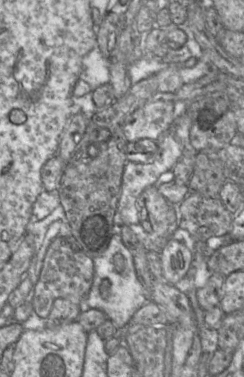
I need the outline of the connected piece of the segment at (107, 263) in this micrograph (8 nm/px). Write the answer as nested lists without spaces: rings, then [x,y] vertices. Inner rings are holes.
[[[114,224],[114,234],[110,239],[108,247],[100,256],[92,258],[94,261],[94,275],[91,288],[84,299],[84,306],[103,311],[118,330],[125,330],[135,312],[144,306],[149,299],[145,295],[143,286],[136,274],[133,255],[123,244],[119,233],[120,227]],[[116,254],[121,254],[125,259],[125,267],[122,271],[117,271],[114,266],[114,256]],[[104,279],[110,282],[109,295],[105,299],[100,294],[100,284]]]

